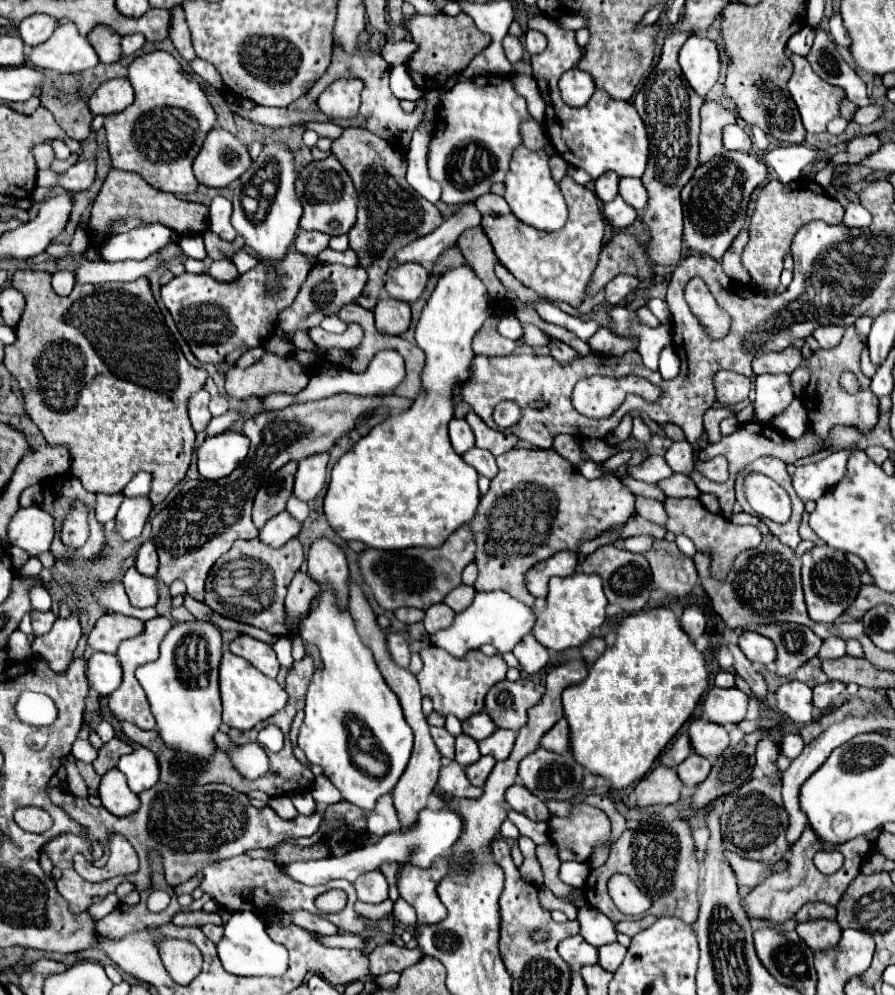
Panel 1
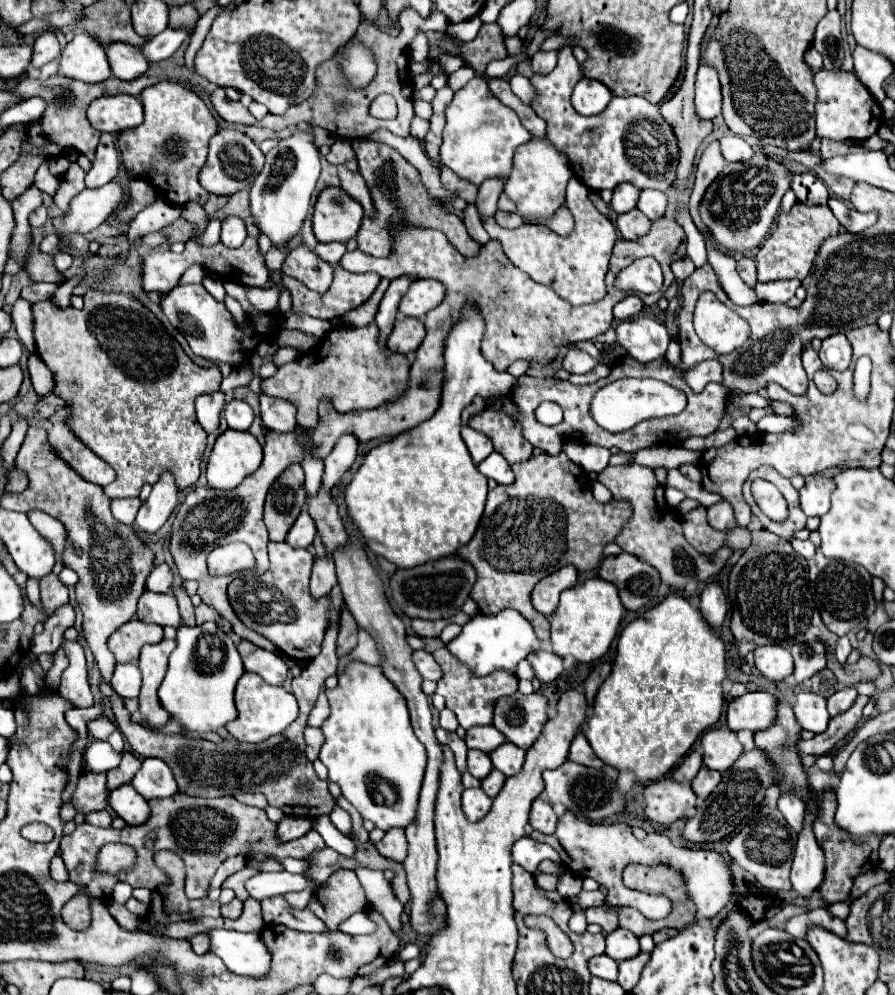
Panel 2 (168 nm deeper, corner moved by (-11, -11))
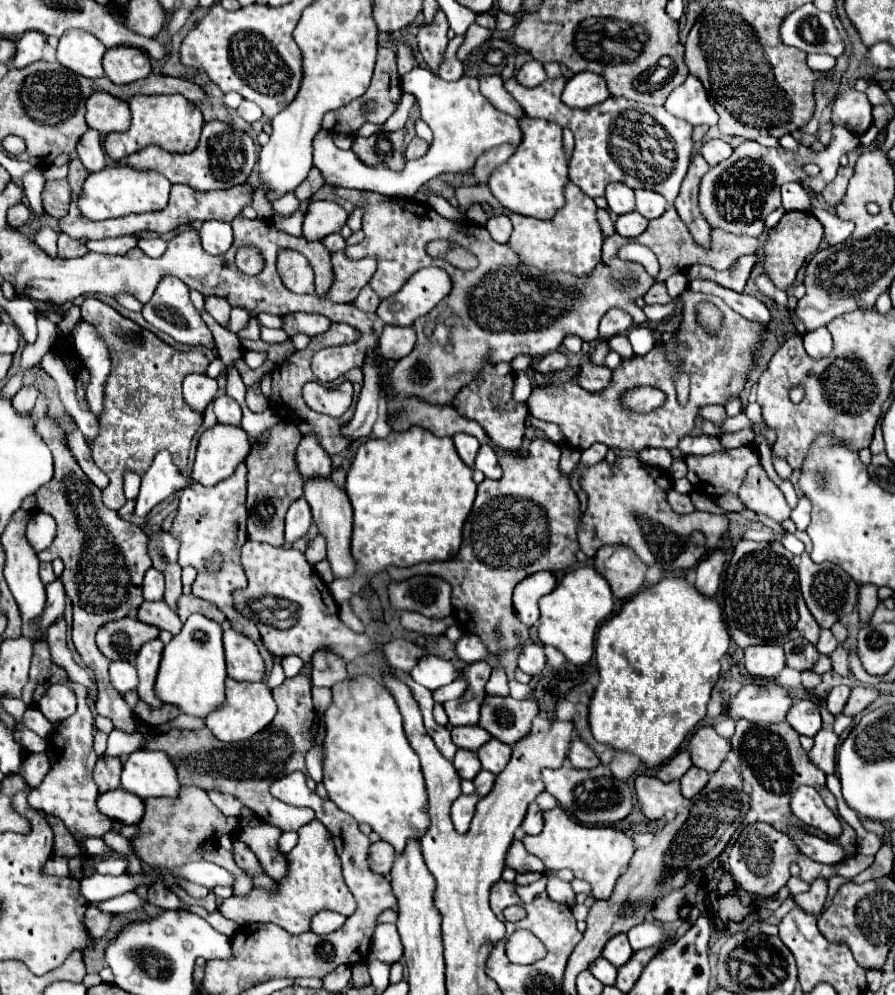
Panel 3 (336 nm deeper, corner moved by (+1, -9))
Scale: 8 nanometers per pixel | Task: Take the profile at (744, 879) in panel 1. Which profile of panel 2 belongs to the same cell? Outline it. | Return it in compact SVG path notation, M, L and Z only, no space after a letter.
M565 812L559 818L557 830L553 834L541 834L533 830L529 834L537 842L545 842L553 846L559 856L561 864L579 876L589 876L601 884L607 886L607 904L611 906L631 906L639 910L649 920L661 920L671 912L671 902L665 896L653 896L647 892L639 892L623 886L621 872L629 862L639 864L669 864L675 870L681 870L687 878L687 892L695 900L697 906L697 918L713 918L717 916L731 900L735 892L735 882L731 868L727 866L725 858L715 850L699 850L699 848L687 848L687 846L673 846L671 840L663 834L647 836L645 840L637 840L631 834L631 828L625 822L613 822L613 824L595 824L579 820L575 814Z

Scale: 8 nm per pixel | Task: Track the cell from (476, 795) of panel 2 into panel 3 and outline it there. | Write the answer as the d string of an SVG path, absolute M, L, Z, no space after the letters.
M461 794L461 796L453 802L453 808L451 808L451 818L453 818L455 830L457 830L459 834L465 834L465 832L469 830L469 824L471 824L473 814L475 814L477 800L479 800L479 796L477 796L477 794L473 794L473 796Z

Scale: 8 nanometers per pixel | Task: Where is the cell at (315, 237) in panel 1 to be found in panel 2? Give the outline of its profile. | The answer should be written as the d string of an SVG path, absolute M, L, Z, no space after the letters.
M319 242L313 252L315 252L323 262L335 266L335 264L341 260L341 256L345 254L345 244L343 244L343 242L329 242L329 244L321 244L321 242Z

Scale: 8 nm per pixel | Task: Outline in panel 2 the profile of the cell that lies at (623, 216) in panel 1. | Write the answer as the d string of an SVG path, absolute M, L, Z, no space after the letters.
M637 208L629 210L627 214L619 214L619 218L617 218L617 230L627 240L641 238L643 234L649 232L649 228L651 228L651 220Z

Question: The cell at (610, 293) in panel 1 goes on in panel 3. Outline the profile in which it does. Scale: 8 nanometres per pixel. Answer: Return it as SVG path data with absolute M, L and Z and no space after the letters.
M615 308L615 310L609 310L607 316L603 316L603 320L599 324L599 336L601 336L601 340L611 340L613 336L627 332L631 326L633 326L631 316L627 312Z

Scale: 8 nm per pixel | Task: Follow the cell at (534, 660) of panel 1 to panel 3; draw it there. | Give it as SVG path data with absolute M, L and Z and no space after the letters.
M529 642L527 646L523 646L523 652L519 654L519 670L523 670L529 676L537 676L543 672L545 660L547 658L545 658L543 646Z

